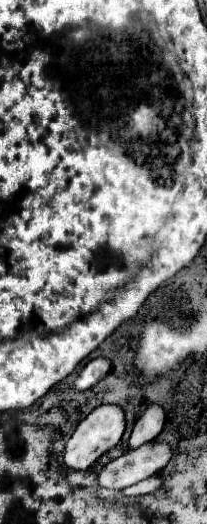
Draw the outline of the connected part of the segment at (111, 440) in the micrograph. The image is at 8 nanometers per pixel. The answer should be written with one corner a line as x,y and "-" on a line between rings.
99,405
75,429
65,445
65,463
71,469
89,469
103,453
113,449
125,431
121,405

